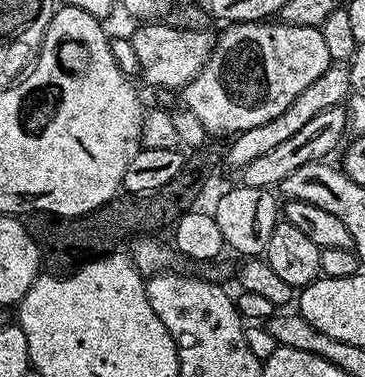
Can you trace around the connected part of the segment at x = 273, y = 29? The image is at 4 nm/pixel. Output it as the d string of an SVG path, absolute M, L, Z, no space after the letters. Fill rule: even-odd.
M259 21L256 23L231 23L223 26L223 28L222 32L217 32L214 48L211 49L208 61L200 69L200 73L196 73L194 80L187 83L180 91L180 95L186 98L184 107L199 118L200 125L211 136L226 135L225 137L233 137L239 135L242 131L256 129L256 125L264 125L264 121L272 121L272 117L280 117L280 113L284 113L284 109L288 109L288 105L292 105L292 101L296 101L296 97L300 97L300 93L304 93L304 89L308 89L308 85L312 85L312 81L316 81L316 77L320 77L332 66L330 54L324 45L324 37L317 27L288 25L281 21Z

